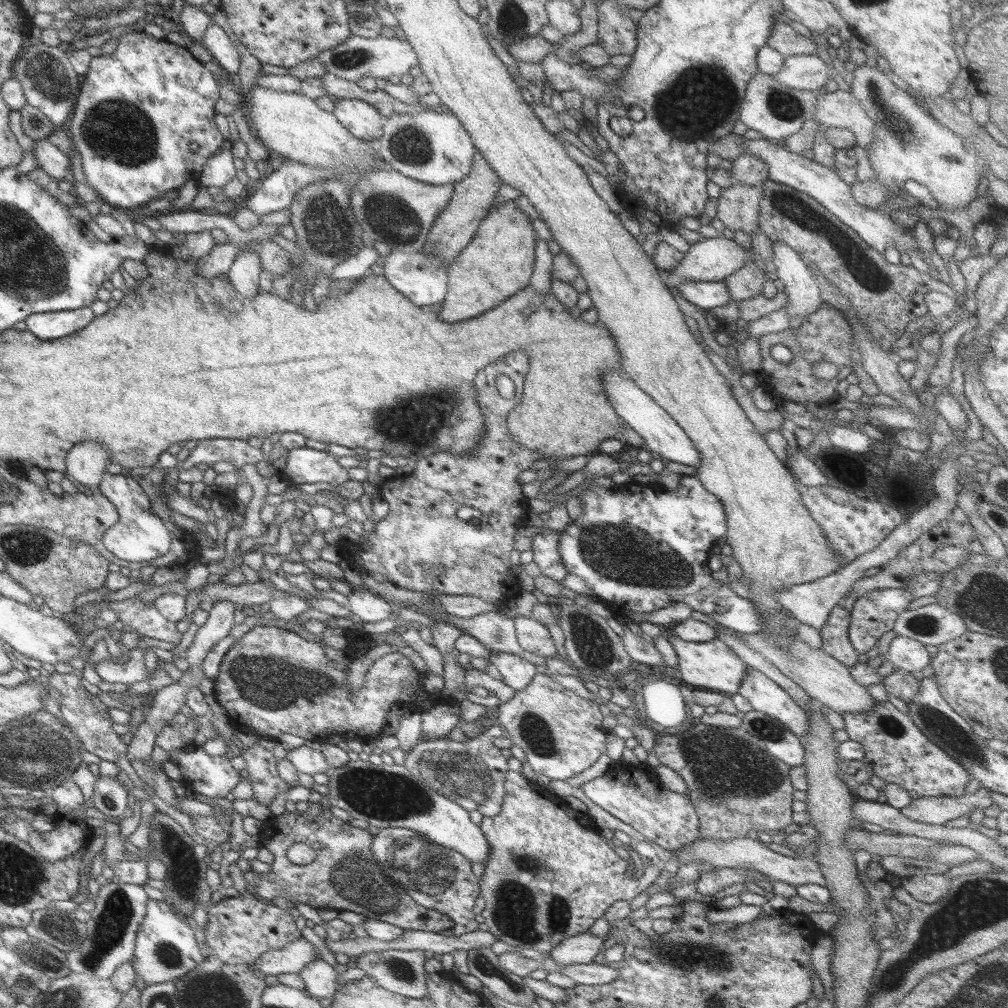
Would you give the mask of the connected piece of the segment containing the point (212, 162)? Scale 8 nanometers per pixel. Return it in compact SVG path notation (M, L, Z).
M220 151L204 165L197 185L223 187L236 177L236 172L232 152Z

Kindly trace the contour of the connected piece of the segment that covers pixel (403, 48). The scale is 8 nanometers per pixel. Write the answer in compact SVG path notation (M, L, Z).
M351 34L350 38L342 44L320 52L317 59L321 61L328 73L355 83L364 77L388 81L390 76L402 77L404 74L414 73L418 68L417 54L408 41L400 41L398 37L387 38L382 35L378 38L364 38Z

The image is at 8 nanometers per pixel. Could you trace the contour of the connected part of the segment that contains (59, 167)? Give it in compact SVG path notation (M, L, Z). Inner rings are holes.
M46 139L35 142L33 154L39 168L52 179L61 181L70 177L70 156L62 153Z

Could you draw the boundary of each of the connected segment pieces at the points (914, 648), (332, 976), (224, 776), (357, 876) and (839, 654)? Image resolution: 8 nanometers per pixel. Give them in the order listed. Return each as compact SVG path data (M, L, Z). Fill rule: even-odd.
M897 636L888 645L886 655L879 654L882 662L889 662L894 670L903 670L914 674L920 672L930 663L930 656L924 645L910 638Z
M318 958L309 962L299 975L304 981L305 991L314 998L332 998L339 987L334 966Z
M186 746L179 751L173 764L182 772L181 783L198 794L224 798L241 782L240 773L223 756L209 756L200 746Z
M309 802L309 807L302 813L290 813L285 811L283 815L272 816L264 822L261 834L263 847L268 848L274 854L272 871L270 873L259 873L259 885L254 892L260 898L273 902L279 896L291 901L294 904L304 904L311 908L324 908L329 910L352 910L363 914L372 920L381 920L393 924L408 931L418 929L440 933L442 930L451 929L454 921L435 910L423 908L412 900L405 890L387 875L384 867L374 860L371 853L372 834L368 829L353 827L348 821L342 821L334 816L326 807L320 803ZM297 842L308 844L315 850L314 860L310 864L297 865L288 860L288 847Z
M843 603L830 612L826 625L820 629L821 650L838 660L846 667L854 667L859 663L859 653L852 648L848 638L850 611Z

